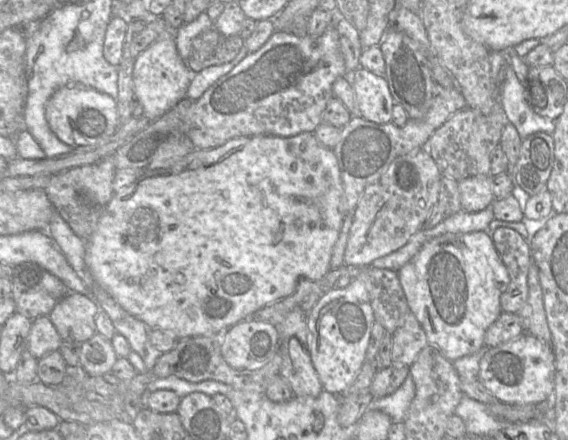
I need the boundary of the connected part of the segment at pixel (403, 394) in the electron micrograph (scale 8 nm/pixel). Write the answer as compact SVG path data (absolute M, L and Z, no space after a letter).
M409 374L396 391L381 398L374 398L368 409L380 410L388 414L392 423L404 422L415 394L415 382Z

